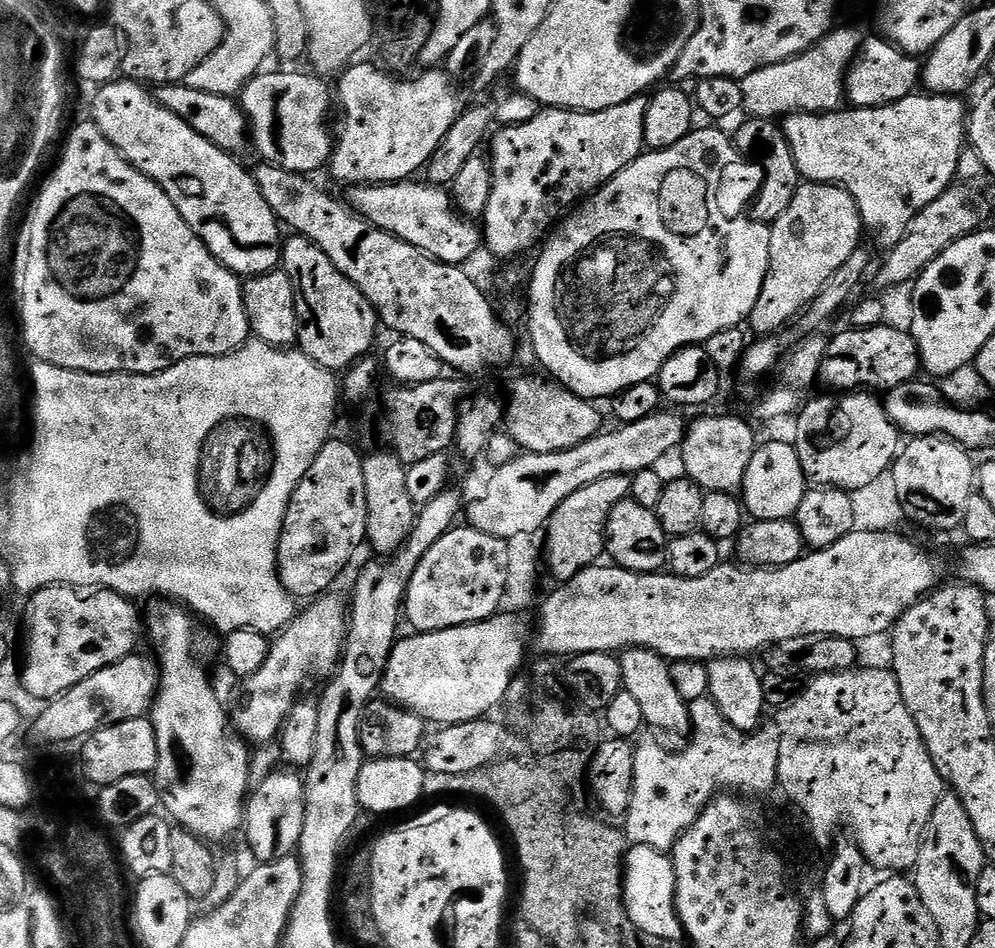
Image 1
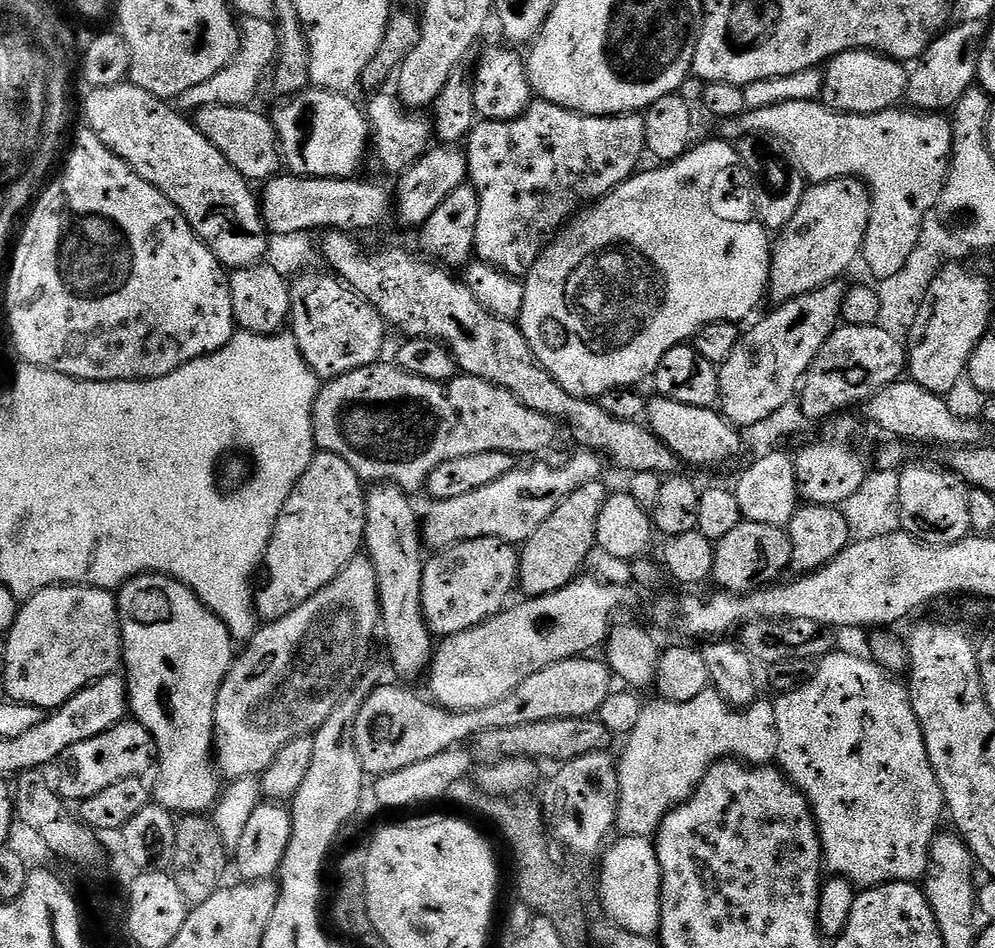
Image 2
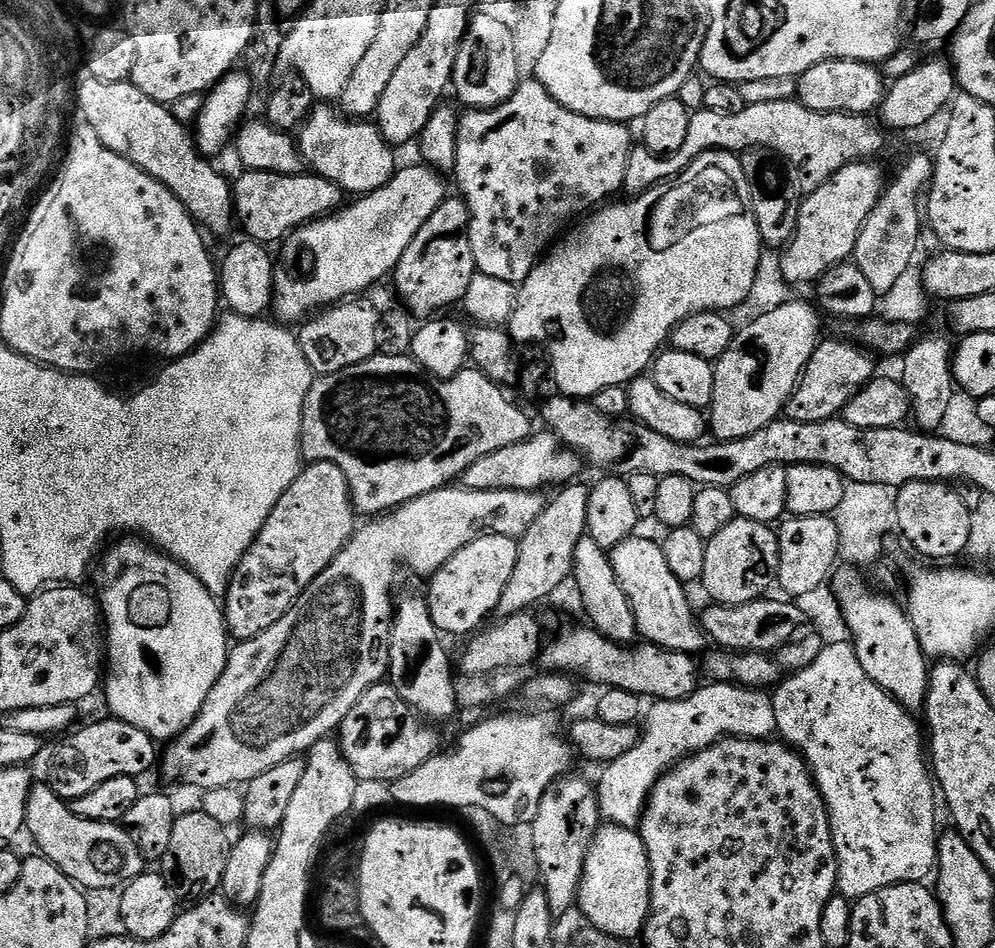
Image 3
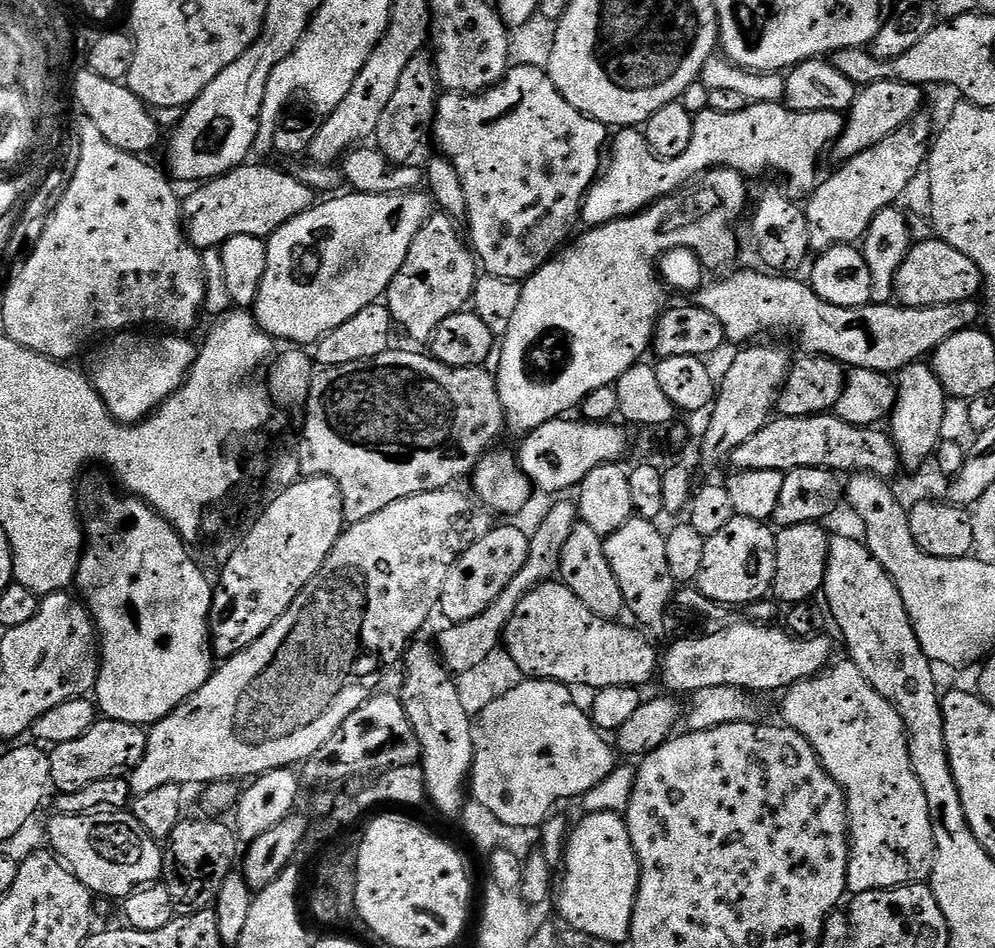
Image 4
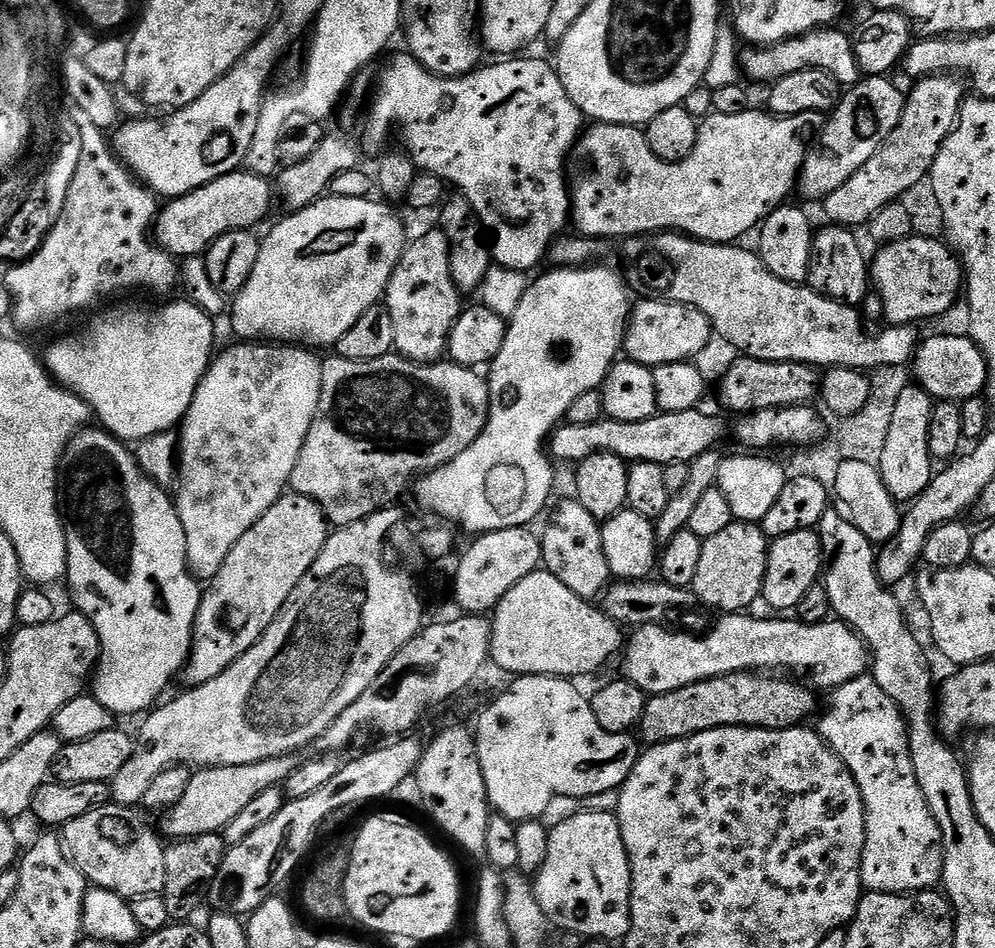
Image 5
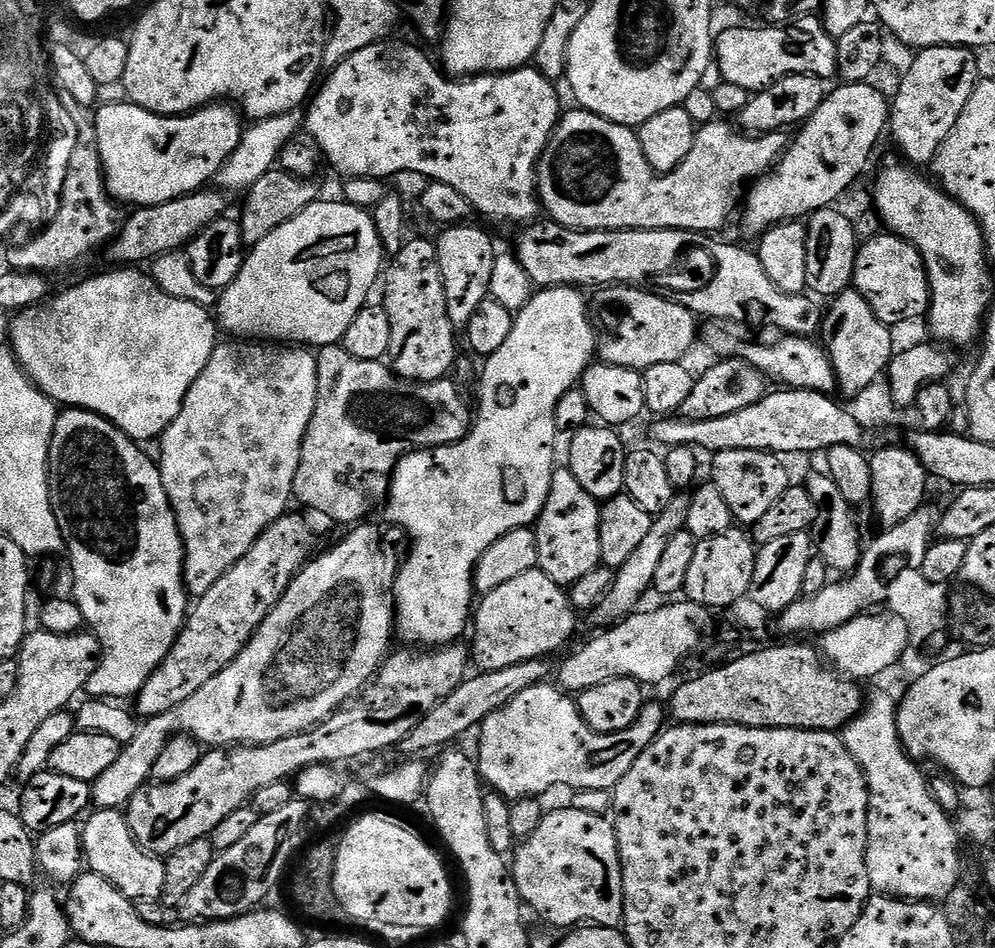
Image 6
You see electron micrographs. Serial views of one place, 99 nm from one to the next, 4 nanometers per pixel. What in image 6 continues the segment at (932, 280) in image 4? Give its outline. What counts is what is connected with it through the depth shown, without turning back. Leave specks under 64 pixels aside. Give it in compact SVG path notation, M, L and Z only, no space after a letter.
M895 234L878 235L857 247L852 283L855 291L860 291L859 299L870 306L870 310L881 322L889 326L912 324L915 320L920 319L923 321L932 304L932 287L928 281L928 271L924 265L922 254L909 240L904 240Z

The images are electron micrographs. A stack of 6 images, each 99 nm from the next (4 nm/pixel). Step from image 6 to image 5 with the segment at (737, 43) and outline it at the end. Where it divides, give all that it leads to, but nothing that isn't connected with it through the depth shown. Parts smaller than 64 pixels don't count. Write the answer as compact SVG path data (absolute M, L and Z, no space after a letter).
M829 26L808 32L804 36L782 40L777 44L745 47L738 56L740 71L745 77L757 76L760 80L775 82L786 78L786 74L798 74L798 70L821 68L823 72L830 73L842 86L858 84L862 79L862 73L853 37L849 33L848 37L844 32L835 32L836 30L835 27Z

